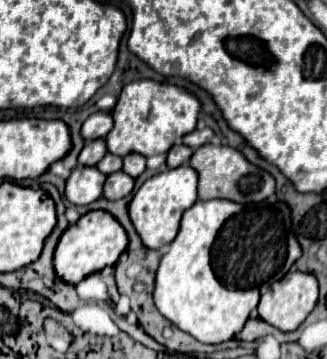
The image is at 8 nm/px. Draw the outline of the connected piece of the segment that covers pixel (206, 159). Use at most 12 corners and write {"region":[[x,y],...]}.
{"region":[[203,144],[191,166],[199,200],[263,202],[269,172],[231,146]]}

